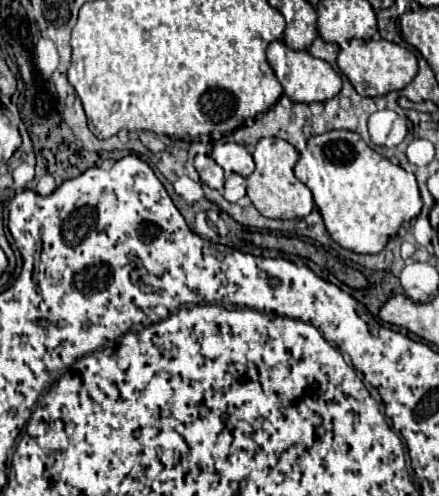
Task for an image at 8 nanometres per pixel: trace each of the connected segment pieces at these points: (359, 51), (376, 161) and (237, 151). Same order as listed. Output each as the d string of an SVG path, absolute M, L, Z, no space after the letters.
M383 38L351 40L349 46L339 52L337 66L361 96L373 98L373 96L385 96L387 92L401 90L403 86L407 86L417 74L417 56L407 48L401 48L399 44L393 44Z
M331 130L307 142L311 154L300 154L294 174L313 192L331 238L357 254L379 254L403 222L421 212L421 194L411 172L371 150L351 130Z
M235 142L217 144L213 148L213 158L225 172L237 172L245 178L255 170L255 162L253 162L253 156L249 154L249 150Z

